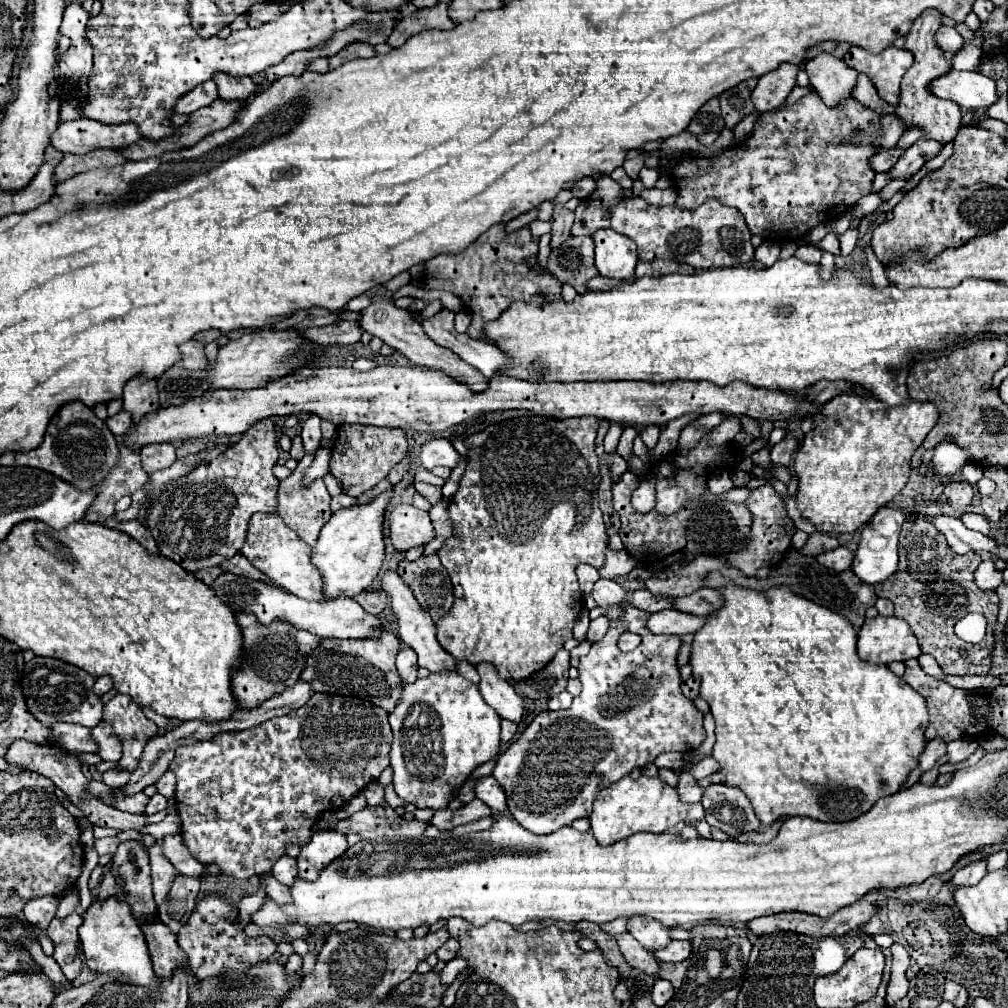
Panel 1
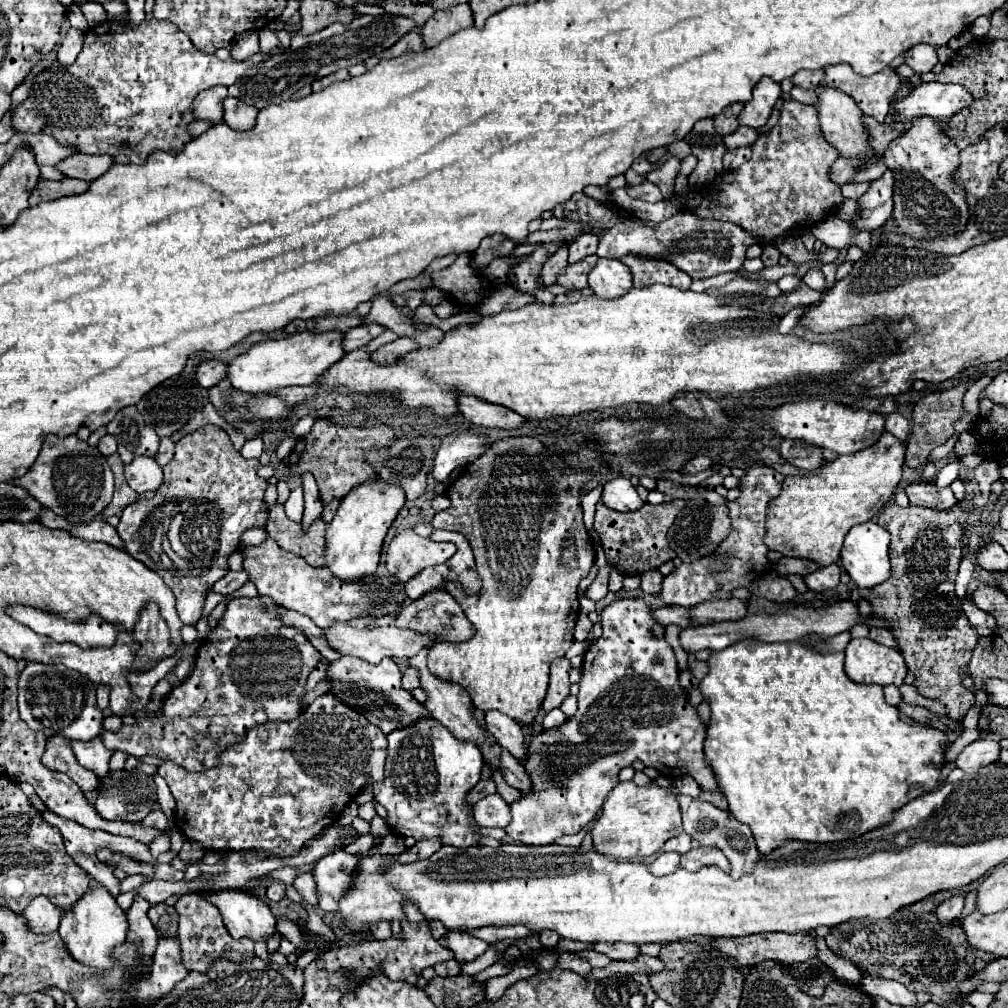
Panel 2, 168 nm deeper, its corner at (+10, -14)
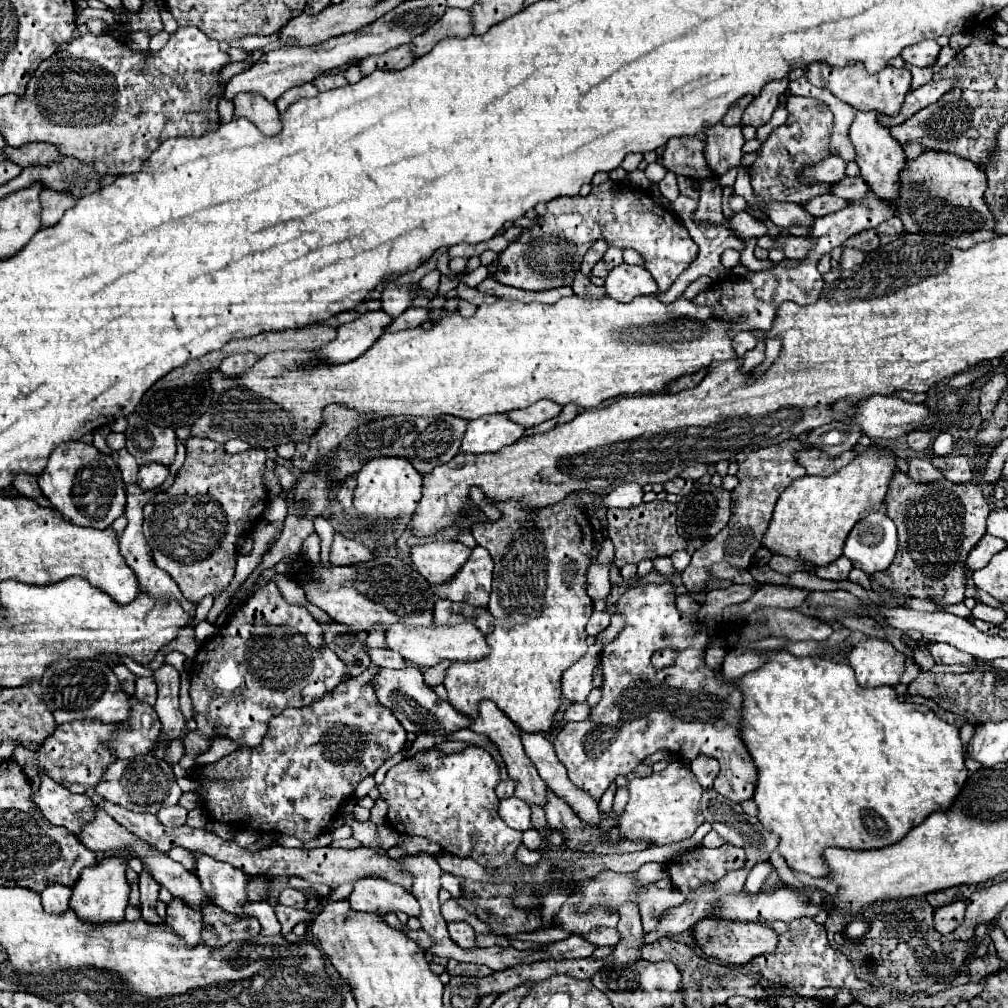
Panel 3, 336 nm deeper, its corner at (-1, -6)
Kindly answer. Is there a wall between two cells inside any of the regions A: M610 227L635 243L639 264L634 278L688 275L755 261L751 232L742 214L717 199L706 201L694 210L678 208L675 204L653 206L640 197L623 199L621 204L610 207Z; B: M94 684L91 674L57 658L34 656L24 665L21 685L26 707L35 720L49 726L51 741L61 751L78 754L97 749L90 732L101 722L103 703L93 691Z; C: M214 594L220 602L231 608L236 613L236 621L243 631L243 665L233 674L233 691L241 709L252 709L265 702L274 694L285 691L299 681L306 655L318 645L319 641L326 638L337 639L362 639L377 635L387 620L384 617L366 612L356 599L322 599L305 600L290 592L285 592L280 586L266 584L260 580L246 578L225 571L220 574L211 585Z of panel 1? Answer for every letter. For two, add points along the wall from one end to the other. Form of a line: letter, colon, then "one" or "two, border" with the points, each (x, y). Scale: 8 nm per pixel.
A: two, border (639, 261), (651, 262), (656, 258), (671, 260), (682, 264), (689, 264), (696, 271)
B: two, border (49, 726), (54, 722), (63, 721), (77, 723), (90, 729)
C: two, border (236, 614), (249, 612), (265, 624), (287, 622), (323, 638)

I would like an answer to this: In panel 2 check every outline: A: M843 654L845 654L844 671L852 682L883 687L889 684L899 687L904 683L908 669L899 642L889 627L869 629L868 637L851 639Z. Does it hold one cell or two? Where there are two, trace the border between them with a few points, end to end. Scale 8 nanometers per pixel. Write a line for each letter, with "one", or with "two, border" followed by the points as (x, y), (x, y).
A: two, border (866, 637), (883, 645), (899, 651)

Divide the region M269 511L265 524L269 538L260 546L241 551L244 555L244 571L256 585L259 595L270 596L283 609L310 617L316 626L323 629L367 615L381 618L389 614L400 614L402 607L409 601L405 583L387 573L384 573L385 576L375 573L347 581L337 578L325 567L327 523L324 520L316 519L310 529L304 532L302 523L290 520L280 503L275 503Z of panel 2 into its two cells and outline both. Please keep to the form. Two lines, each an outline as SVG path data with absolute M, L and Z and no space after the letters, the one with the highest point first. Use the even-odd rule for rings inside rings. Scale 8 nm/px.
M275 503L269 511L265 524L268 537L275 540L283 550L304 558L313 568L325 567L327 523L322 519L316 519L310 529L304 532L302 523L290 520L280 503Z
M266 538L260 546L245 548L241 552L244 555L244 571L256 585L259 595L270 596L283 609L310 617L319 628L326 629L335 623L349 623L354 618L367 615L375 618L399 615L409 601L405 583L393 575L384 573L385 576L380 576L381 573L375 573L345 581L337 578L327 567L313 568L301 556L283 550L272 538Z

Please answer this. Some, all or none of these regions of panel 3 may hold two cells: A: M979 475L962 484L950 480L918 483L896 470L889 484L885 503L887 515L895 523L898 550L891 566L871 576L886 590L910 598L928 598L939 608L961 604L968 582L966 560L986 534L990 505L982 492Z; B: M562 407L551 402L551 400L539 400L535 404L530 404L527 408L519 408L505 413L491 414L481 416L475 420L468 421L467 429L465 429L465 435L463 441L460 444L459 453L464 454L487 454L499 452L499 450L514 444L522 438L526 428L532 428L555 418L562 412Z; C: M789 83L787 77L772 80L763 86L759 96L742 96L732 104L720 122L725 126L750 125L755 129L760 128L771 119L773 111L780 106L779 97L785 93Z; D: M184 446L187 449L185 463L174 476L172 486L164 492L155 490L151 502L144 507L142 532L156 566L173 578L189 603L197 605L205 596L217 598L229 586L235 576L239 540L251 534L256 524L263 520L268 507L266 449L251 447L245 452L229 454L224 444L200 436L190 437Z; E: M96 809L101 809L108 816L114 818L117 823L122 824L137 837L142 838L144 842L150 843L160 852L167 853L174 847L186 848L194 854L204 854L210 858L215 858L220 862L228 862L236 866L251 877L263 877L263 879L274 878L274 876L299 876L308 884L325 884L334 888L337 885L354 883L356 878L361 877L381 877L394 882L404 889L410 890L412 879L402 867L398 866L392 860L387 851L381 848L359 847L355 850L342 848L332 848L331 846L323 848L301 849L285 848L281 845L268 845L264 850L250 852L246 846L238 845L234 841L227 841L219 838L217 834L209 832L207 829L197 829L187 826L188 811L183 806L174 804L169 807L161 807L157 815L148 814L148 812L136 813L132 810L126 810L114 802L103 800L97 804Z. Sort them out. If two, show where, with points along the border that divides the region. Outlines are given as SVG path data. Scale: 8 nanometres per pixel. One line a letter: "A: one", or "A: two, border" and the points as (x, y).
A: one
B: two, border (504, 413), (508, 419), (519, 423), (525, 429)
C: two, border (754, 97), (744, 108), (741, 116), (742, 124)
D: one
E: two, border (156, 815), (165, 825), (185, 824)

